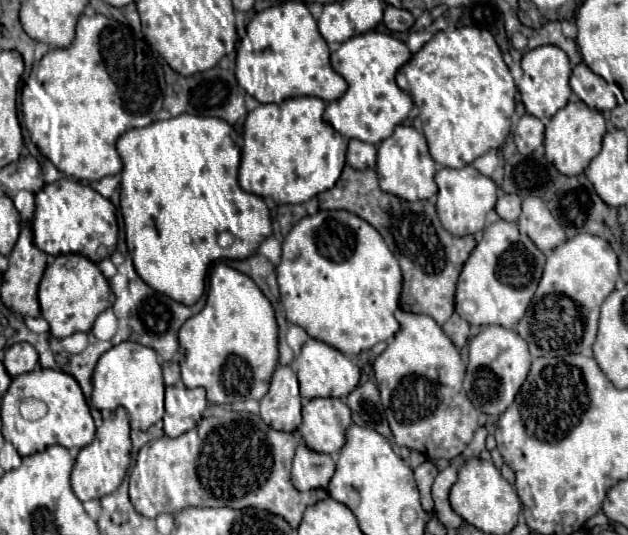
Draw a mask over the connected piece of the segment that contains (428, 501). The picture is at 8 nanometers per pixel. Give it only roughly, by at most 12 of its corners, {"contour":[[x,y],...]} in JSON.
{"contour":[[430,461],[414,469],[420,503],[434,509],[430,487],[438,471]]}

